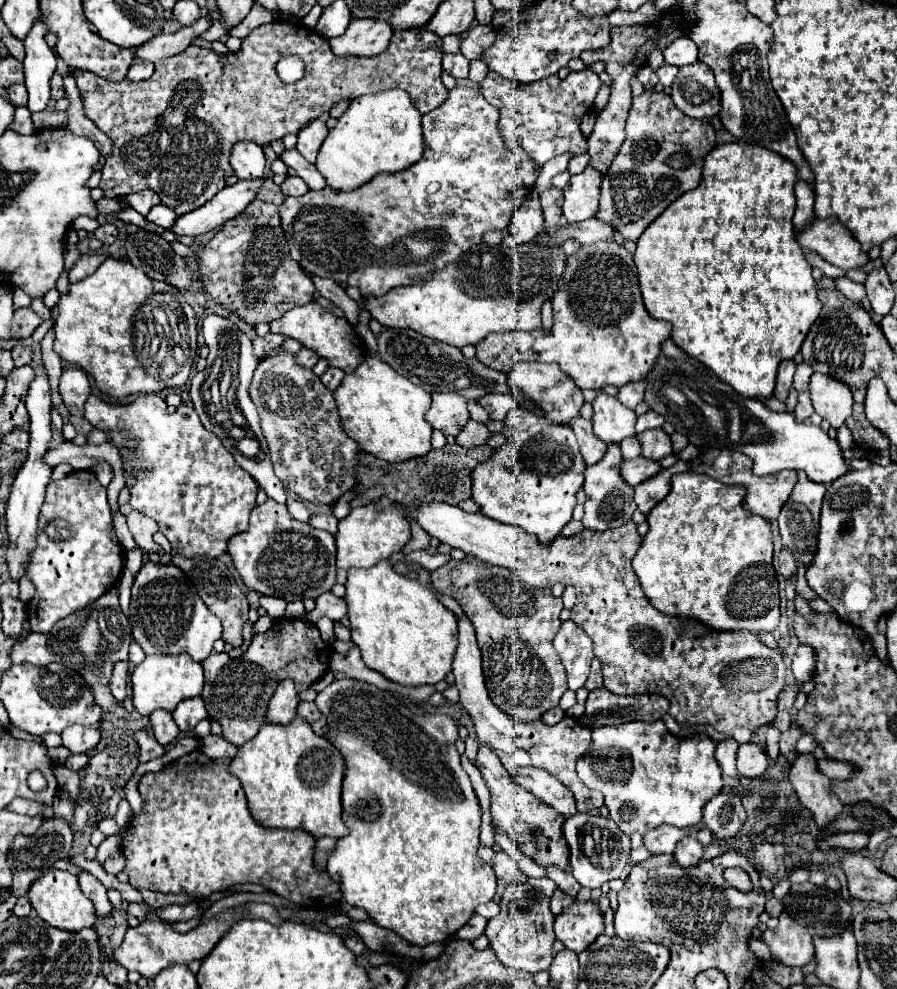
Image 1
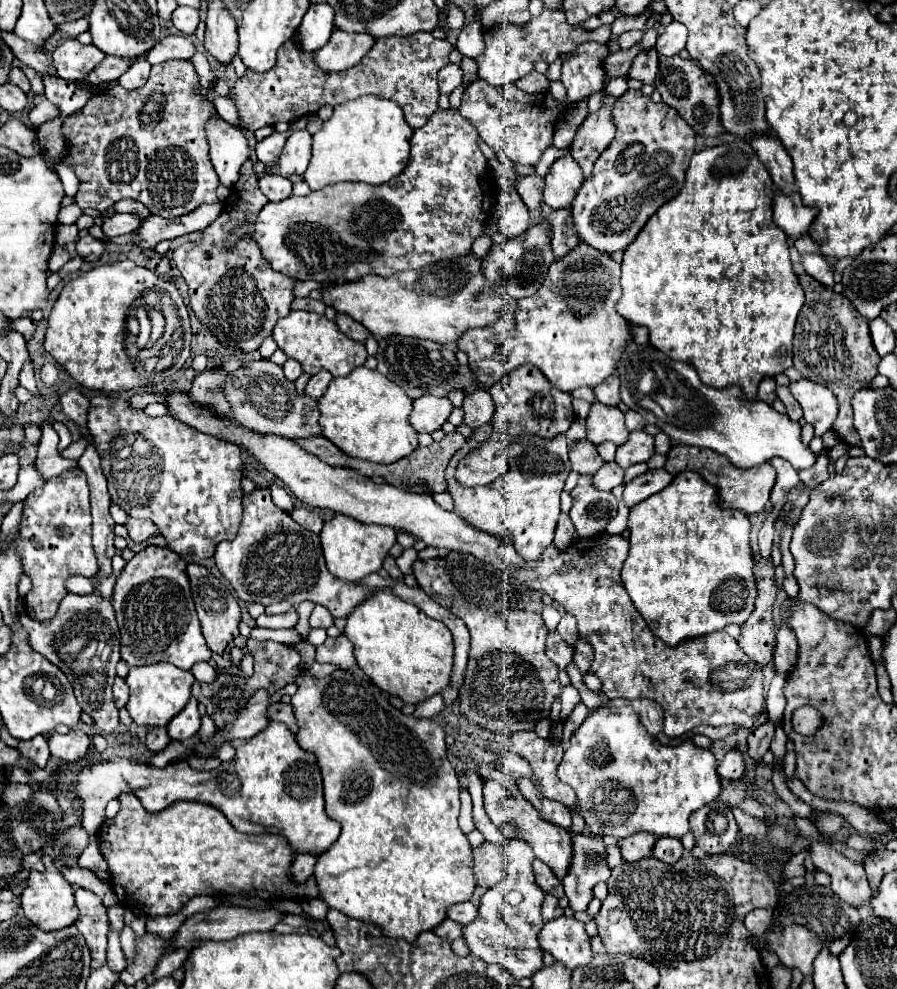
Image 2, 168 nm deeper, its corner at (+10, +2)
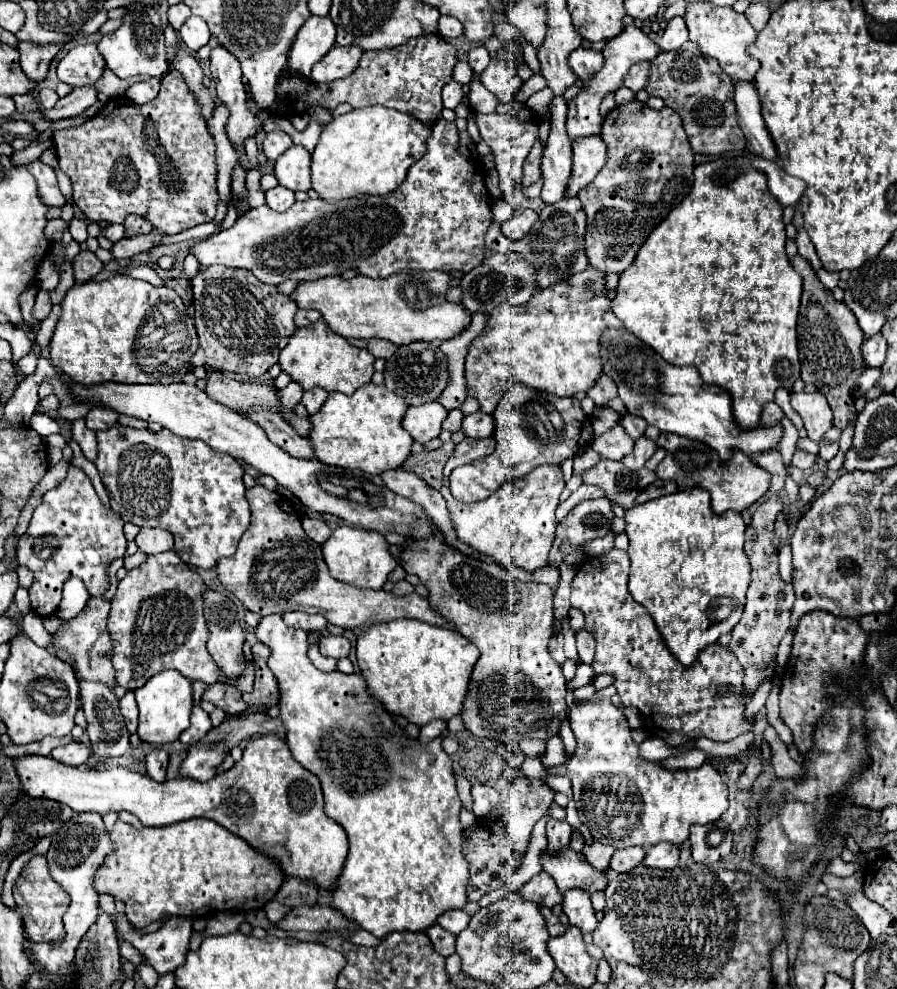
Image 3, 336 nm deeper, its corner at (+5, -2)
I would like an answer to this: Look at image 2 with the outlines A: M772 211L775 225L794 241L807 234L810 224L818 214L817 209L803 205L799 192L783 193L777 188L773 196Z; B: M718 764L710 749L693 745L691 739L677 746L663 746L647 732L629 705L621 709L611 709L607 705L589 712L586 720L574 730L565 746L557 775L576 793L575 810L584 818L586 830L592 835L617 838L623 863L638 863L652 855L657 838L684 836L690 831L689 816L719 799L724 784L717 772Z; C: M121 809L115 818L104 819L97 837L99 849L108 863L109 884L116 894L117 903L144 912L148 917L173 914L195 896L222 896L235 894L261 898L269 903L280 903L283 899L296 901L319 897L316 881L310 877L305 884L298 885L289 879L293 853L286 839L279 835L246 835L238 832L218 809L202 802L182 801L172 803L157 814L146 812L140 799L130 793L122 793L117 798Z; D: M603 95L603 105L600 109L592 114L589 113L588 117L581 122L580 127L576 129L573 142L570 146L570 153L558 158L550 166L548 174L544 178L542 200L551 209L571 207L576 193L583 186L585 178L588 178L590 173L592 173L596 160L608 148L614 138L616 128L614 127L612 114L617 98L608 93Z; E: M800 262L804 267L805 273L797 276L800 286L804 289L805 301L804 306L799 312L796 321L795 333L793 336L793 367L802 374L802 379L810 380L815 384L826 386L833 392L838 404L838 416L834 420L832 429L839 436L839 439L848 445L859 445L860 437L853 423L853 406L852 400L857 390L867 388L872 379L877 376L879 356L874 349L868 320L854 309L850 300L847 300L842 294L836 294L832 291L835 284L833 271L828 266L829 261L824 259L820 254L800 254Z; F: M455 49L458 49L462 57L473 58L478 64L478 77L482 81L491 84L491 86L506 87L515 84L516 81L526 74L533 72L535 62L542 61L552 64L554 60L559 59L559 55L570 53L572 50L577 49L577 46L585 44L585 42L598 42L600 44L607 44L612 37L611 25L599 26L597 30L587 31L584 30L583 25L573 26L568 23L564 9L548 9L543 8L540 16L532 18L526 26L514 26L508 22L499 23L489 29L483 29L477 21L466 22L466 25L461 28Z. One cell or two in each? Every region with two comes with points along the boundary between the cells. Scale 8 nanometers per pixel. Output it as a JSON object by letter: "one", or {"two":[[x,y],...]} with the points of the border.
{"A":"one","B":{"two":[[656,838],[646,831],[637,831],[620,841]]},"C":"one","D":{"two":[[569,154],[578,164],[584,179]]},"E":{"two":[[804,273],[809,274],[831,289]]},"F":{"two":[[484,30],[482,32],[484,48],[482,53],[475,59]]}}

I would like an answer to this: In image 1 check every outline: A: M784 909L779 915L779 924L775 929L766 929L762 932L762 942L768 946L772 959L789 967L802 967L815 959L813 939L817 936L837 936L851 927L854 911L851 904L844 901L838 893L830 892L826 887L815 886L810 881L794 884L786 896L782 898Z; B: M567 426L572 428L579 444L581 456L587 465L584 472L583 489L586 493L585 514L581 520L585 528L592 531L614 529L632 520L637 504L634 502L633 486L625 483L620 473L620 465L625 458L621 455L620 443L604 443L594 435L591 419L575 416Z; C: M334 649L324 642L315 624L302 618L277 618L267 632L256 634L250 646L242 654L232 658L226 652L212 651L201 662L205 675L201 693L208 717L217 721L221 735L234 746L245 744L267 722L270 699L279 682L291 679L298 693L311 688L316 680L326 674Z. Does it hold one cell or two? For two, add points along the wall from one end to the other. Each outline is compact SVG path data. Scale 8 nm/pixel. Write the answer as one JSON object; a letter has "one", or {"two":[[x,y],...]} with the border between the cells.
{"A":"one","B":{"two":[[607,443],[603,455],[594,463],[587,465]]},"C":"one"}

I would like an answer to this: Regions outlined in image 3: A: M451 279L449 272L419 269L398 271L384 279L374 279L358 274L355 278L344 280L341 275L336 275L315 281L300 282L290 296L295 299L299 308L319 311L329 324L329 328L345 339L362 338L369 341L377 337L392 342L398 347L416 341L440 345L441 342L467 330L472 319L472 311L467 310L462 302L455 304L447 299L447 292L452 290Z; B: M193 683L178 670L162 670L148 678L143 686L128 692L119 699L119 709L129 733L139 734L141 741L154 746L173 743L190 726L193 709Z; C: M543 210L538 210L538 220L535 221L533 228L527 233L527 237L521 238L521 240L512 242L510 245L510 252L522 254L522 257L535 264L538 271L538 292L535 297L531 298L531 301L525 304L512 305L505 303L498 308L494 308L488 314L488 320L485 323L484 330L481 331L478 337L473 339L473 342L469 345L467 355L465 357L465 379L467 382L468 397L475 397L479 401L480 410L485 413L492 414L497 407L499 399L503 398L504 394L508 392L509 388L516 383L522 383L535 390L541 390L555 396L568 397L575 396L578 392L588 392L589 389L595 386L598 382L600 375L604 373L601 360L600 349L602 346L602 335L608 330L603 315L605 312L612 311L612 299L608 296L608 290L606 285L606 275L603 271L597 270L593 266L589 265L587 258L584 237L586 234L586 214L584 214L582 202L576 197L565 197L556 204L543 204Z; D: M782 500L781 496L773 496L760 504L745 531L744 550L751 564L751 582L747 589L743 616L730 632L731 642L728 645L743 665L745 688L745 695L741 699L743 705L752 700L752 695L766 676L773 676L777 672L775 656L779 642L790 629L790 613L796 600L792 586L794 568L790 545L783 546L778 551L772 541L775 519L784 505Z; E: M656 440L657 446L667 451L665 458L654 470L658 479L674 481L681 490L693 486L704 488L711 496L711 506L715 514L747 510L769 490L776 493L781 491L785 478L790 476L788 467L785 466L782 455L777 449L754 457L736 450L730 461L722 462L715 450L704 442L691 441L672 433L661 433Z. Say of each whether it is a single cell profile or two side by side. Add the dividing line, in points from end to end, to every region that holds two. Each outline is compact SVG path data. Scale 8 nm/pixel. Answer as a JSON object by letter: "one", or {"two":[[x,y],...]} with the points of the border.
{"A":"one","B":{"two":[[134,691],[133,694],[137,705],[136,731]]},"C":{"two":[[588,265],[580,271],[538,290]]},"D":{"two":[[779,551],[777,558],[780,578],[785,582],[791,583]]},"E":{"two":[[752,457],[770,475],[770,489]]}}

